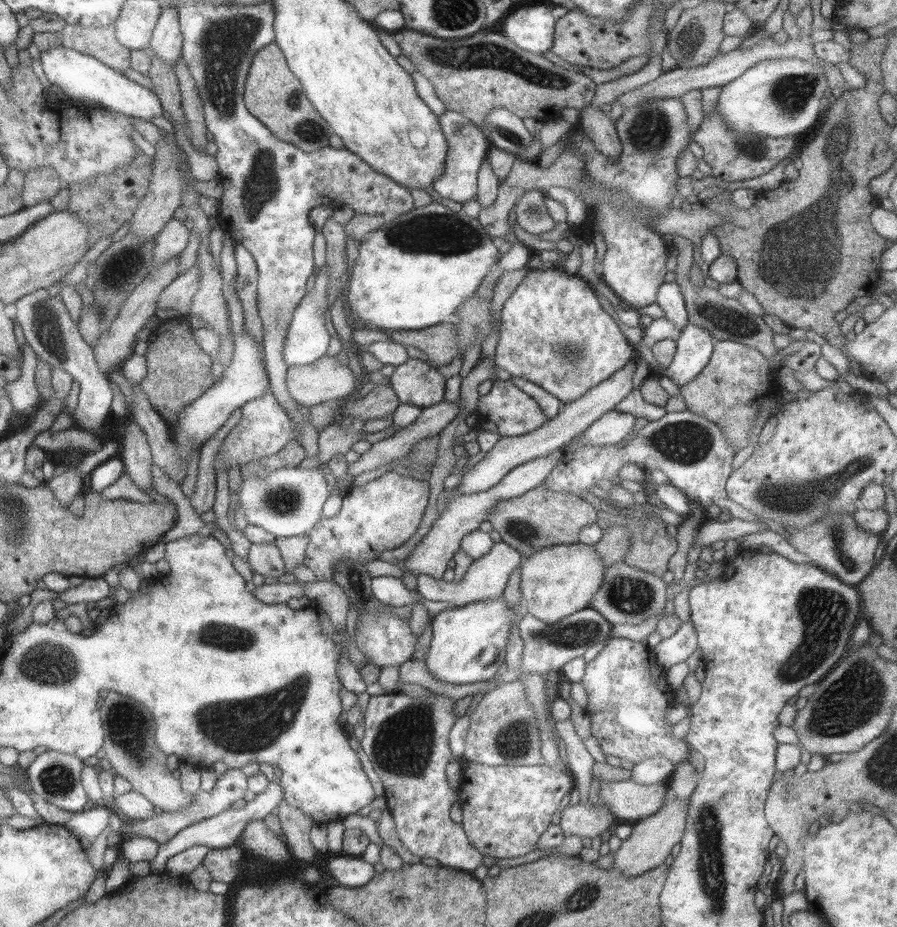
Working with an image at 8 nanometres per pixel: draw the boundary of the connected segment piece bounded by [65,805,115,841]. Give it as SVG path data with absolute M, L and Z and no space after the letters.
M94 806L84 811L73 812L65 824L74 827L82 838L94 841L101 832L104 832L104 828L109 826L110 816L114 811L108 806Z

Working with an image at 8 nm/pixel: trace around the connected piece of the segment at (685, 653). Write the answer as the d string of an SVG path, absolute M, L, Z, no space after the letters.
M692 620L681 622L680 629L670 638L665 638L657 644L652 652L656 660L665 670L675 664L688 660L688 657L699 647L696 629Z

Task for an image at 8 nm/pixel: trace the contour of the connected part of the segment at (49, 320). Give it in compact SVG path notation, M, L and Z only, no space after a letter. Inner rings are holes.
M38 288L30 294L22 295L16 302L16 322L25 334L27 343L33 351L48 364L55 368L63 368L79 382L81 389L78 405L75 408L74 426L87 433L99 436L108 414L112 413L112 388L106 375L103 375L93 348L82 338L79 325L69 315L68 309L59 297L52 297L48 288Z

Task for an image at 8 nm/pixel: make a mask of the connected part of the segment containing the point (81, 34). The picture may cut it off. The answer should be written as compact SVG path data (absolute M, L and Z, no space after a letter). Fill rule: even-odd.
M114 24L98 28L67 26L58 34L65 48L92 55L118 73L131 68L130 50L118 43Z

